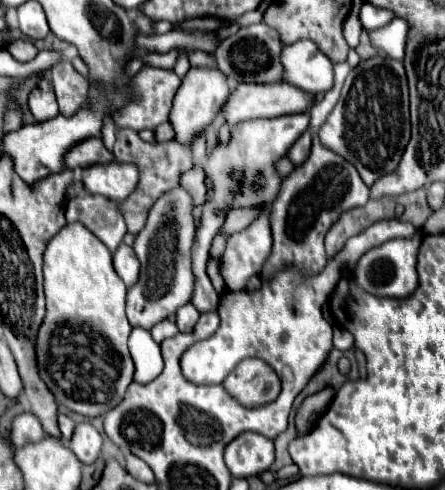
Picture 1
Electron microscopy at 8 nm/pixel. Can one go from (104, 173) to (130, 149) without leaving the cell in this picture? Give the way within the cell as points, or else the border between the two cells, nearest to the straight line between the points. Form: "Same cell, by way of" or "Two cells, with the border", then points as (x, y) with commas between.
Two cells, with the border (114, 161), (134, 164), (138, 168), (139, 175), (135, 191), (126, 200), (118, 203)

